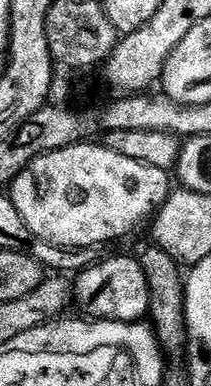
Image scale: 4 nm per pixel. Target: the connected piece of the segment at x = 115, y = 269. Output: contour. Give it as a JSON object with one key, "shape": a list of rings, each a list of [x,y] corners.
{"shape":[[[130,255],[99,258],[97,263],[77,272],[72,283],[72,295],[94,321],[107,323],[136,323],[145,320],[150,307],[150,289],[146,280],[146,267]]]}

